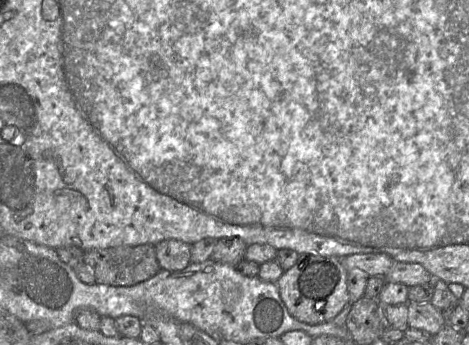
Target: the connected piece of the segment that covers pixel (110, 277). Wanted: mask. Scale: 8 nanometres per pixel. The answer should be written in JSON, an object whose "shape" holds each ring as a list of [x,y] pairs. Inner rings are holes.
{"shape":[[[152,244],[90,249],[84,251],[84,263],[94,269],[97,283],[111,286],[139,284],[161,269]]]}

